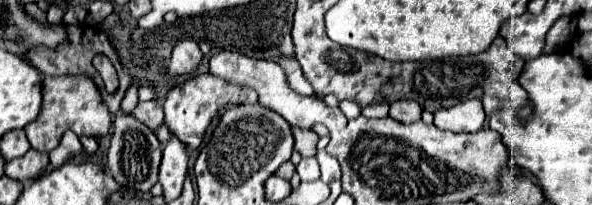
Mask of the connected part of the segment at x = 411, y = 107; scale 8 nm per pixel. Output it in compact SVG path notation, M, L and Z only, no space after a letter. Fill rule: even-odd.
M399 100L399 102L393 102L389 106L391 106L389 108L389 118L397 120L397 122L409 124L409 122L421 120L421 106L413 100Z

